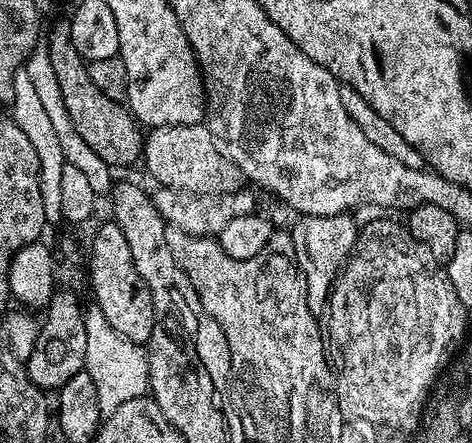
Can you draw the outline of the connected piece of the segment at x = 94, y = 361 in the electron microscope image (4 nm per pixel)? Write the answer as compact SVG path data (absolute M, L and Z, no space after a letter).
M96 306L84 309L87 330L87 352L83 371L91 374L91 382L95 382L95 395L99 398L99 410L102 417L115 414L123 402L131 402L131 398L139 398L149 392L149 353L146 345L136 344L123 334L119 334L103 318L103 310Z

